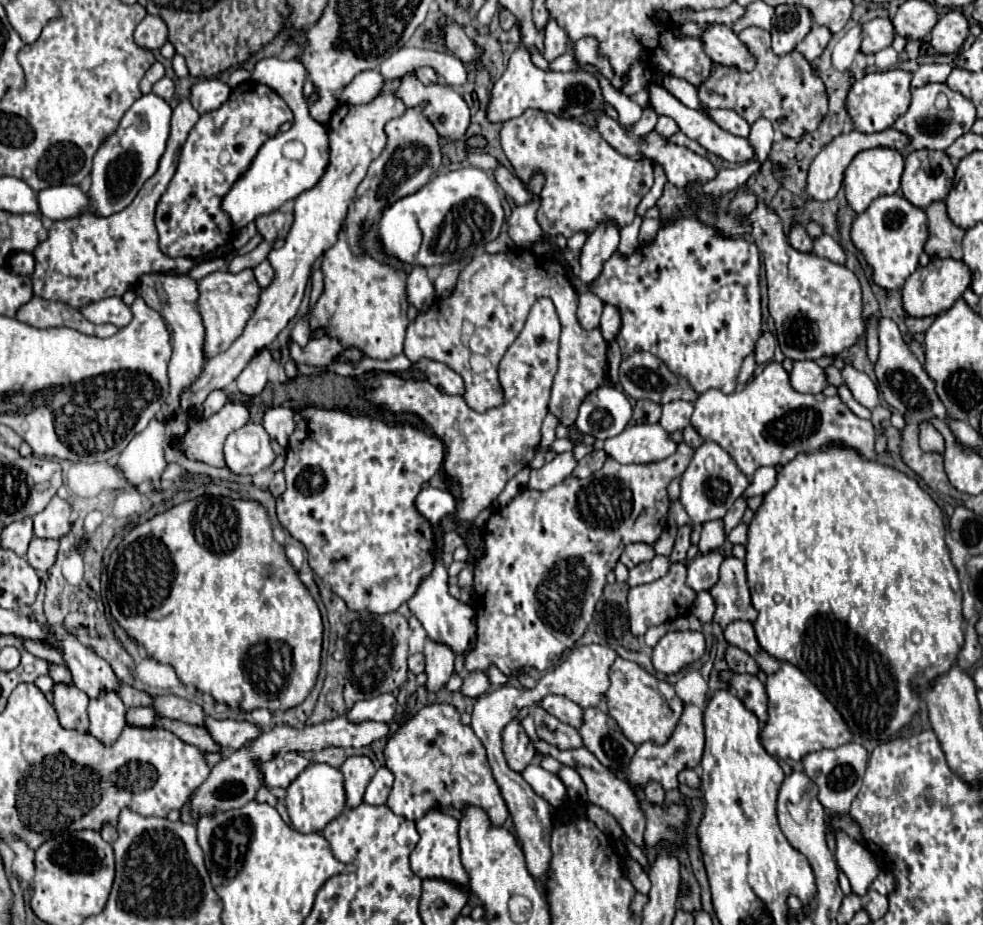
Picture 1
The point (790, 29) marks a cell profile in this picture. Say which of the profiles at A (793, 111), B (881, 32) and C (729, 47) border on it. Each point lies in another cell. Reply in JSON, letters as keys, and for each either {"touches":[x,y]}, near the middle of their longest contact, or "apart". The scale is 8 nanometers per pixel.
{"A":{"touches":[773,49]},"B":"apart","C":"apart"}

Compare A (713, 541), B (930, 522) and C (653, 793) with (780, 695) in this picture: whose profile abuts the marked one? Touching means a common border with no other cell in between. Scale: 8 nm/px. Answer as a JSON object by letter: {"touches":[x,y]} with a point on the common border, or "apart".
{"A":"apart","B":{"touches":[823,694]},"C":"apart"}

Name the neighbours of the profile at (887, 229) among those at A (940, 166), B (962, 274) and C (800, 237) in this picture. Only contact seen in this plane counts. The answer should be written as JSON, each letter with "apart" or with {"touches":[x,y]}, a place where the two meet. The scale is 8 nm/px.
{"A":{"touches":[910,202]},"B":{"touches":[907,278]},"C":"apart"}

